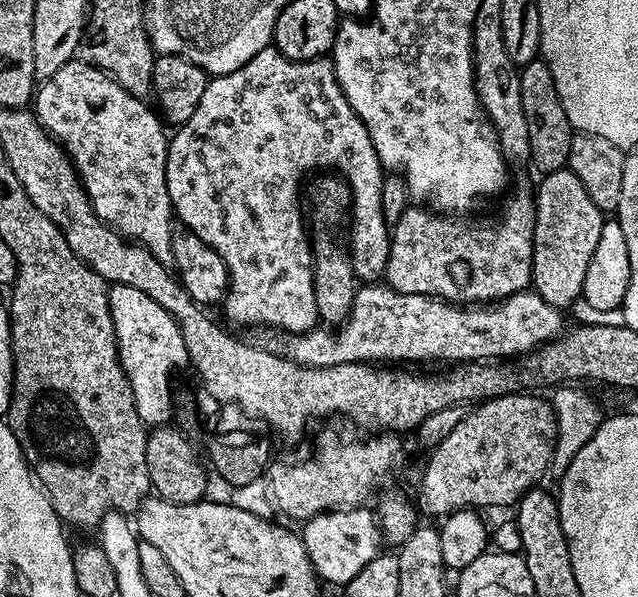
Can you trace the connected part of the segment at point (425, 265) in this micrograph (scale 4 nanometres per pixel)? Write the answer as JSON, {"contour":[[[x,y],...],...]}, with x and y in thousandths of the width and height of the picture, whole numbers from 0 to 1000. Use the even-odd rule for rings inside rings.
{"contour":[[[834,315],[810,317],[801,323],[790,332],[792,345],[785,350],[785,365],[779,370],[779,385],[774,390],[766,384],[748,384],[743,390],[691,390],[697,384],[696,362],[666,347],[635,348],[625,374],[613,384],[610,432],[600,459],[602,469],[627,491],[661,491],[671,497],[688,497],[693,504],[707,504],[719,511],[771,508],[787,504],[788,499],[809,491],[824,489],[835,469],[839,323]]]}

